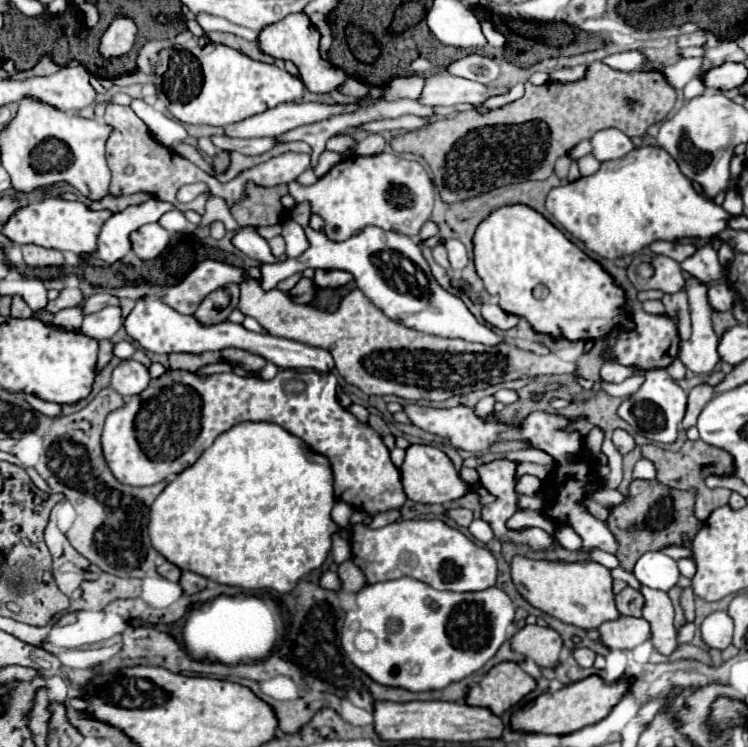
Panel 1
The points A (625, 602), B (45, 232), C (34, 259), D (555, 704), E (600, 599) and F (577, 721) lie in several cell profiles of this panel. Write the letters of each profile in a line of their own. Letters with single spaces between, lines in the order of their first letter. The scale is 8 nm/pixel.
A
B
C
D F
E

